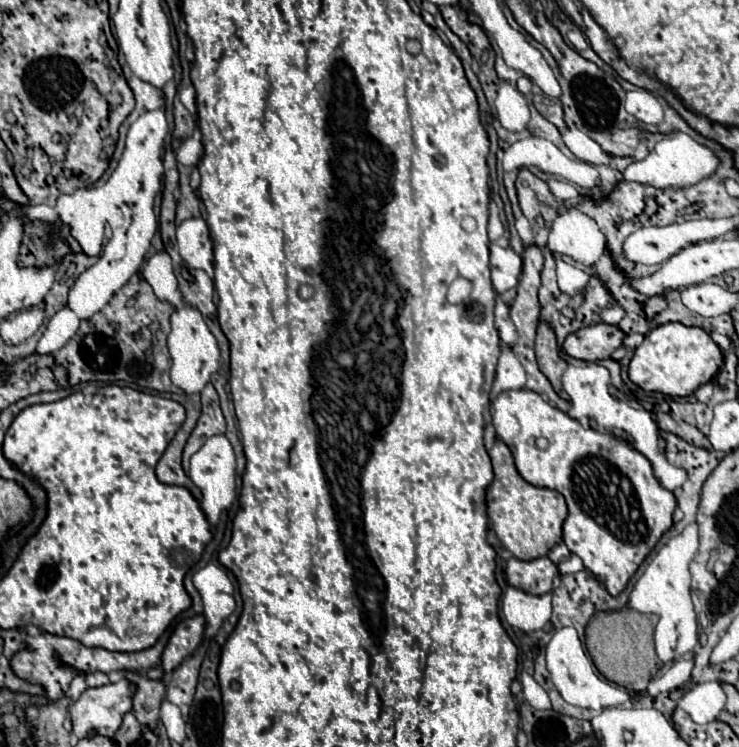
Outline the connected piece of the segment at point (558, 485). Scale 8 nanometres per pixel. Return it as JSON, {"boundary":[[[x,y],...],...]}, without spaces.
{"boundary":[[[533,390],[501,392],[493,400],[493,426],[497,438],[511,450],[519,474],[529,484],[563,494],[569,506],[569,518],[563,524],[565,546],[583,560],[585,568],[597,576],[611,596],[619,596],[659,538],[673,528],[673,512],[677,508],[675,496],[653,476],[651,462],[609,434],[601,434],[591,428],[585,430],[577,420],[549,406]]]}

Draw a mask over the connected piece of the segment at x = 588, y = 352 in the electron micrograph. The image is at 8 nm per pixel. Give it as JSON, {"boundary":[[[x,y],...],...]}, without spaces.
{"boundary":[[[591,324],[587,328],[581,328],[573,334],[569,334],[563,342],[563,350],[577,360],[585,362],[597,362],[611,356],[613,350],[621,346],[621,340],[625,334],[619,330],[619,326],[609,324]]]}

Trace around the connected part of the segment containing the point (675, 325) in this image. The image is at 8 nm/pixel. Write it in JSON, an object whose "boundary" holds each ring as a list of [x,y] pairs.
{"boundary":[[[669,322],[655,326],[645,334],[641,346],[637,346],[631,364],[629,378],[633,384],[647,392],[661,392],[673,398],[691,396],[701,384],[709,382],[723,366],[723,354],[719,346],[703,328],[683,326],[681,322]]]}

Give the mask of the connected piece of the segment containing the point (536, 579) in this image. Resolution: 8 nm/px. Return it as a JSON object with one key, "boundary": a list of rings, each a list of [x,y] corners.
{"boundary":[[[547,556],[529,560],[529,562],[509,558],[505,568],[507,584],[513,588],[521,588],[523,592],[529,592],[529,594],[551,592],[555,576],[557,576],[557,566]]]}

